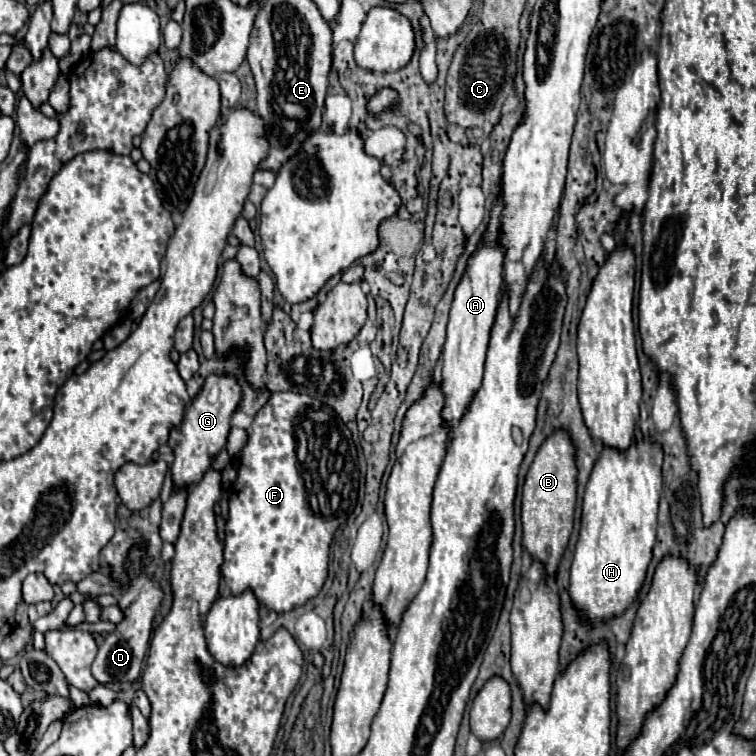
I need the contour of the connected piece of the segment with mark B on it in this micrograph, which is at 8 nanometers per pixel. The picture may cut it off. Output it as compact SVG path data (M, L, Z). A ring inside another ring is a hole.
M556 431L538 449L522 487L522 547L530 553L532 561L542 563L548 575L546 581L554 579L572 533L576 505L576 475L578 471L574 463L574 445L566 431Z

